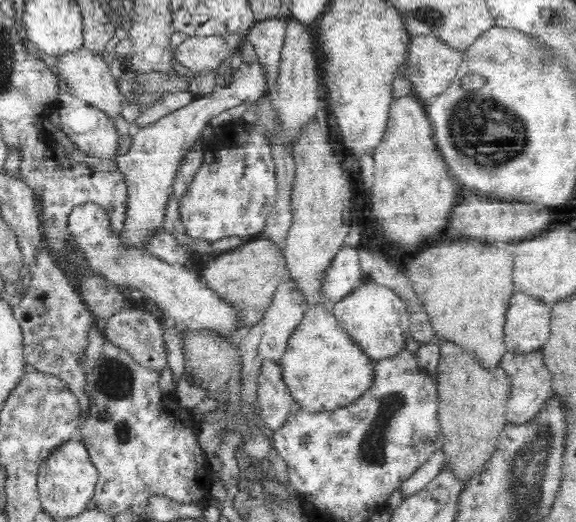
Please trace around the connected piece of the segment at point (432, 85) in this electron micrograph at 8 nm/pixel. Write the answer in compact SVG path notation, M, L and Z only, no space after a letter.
M411 37L409 53L403 71L406 78L412 83L414 95L422 103L428 103L433 97L441 95L456 76L462 61L462 53L453 47L441 43L436 37Z

